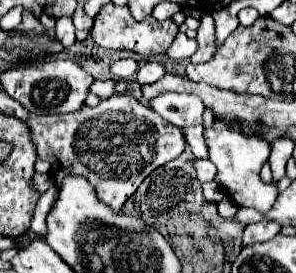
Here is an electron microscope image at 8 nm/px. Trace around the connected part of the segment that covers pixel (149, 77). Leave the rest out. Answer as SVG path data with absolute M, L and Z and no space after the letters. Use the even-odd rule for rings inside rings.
M143 63L143 65L139 67L139 71L137 71L137 83L139 83L139 85L155 83L155 81L159 81L163 75L165 75L163 65L159 65L159 63Z

